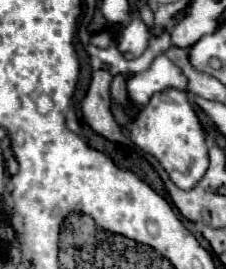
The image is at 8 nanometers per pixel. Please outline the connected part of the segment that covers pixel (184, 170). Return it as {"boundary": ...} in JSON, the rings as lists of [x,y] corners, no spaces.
{"boundary":[[[163,91],[161,95],[153,95],[153,99],[137,113],[131,123],[131,141],[145,153],[151,153],[161,167],[169,173],[171,181],[179,189],[193,189],[199,179],[205,175],[205,167],[209,165],[207,145],[203,139],[203,127],[181,91]]]}

